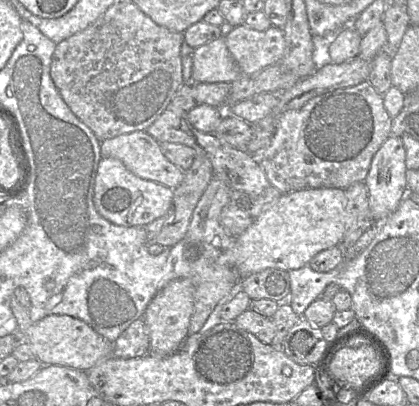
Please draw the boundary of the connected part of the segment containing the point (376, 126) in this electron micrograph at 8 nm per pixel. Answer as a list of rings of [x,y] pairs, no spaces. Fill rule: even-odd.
[[[368,81],[337,88],[315,96],[299,109],[281,113],[270,145],[254,157],[269,182],[282,194],[315,188],[346,189],[366,179],[374,155],[391,136],[392,119],[384,107],[383,96]]]

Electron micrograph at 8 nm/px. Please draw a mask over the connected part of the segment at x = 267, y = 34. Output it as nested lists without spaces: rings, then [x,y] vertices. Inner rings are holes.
[[[241,24],[228,32],[225,40],[244,75],[278,64],[286,48],[283,28],[273,25],[265,31],[258,31]]]

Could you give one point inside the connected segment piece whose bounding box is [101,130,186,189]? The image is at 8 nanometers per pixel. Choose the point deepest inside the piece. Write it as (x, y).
(141, 153)

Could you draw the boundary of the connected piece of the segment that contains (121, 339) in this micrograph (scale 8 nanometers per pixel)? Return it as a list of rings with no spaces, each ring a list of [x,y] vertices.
[[[143,318],[133,321],[113,343],[112,355],[120,358],[142,357],[151,352]]]

